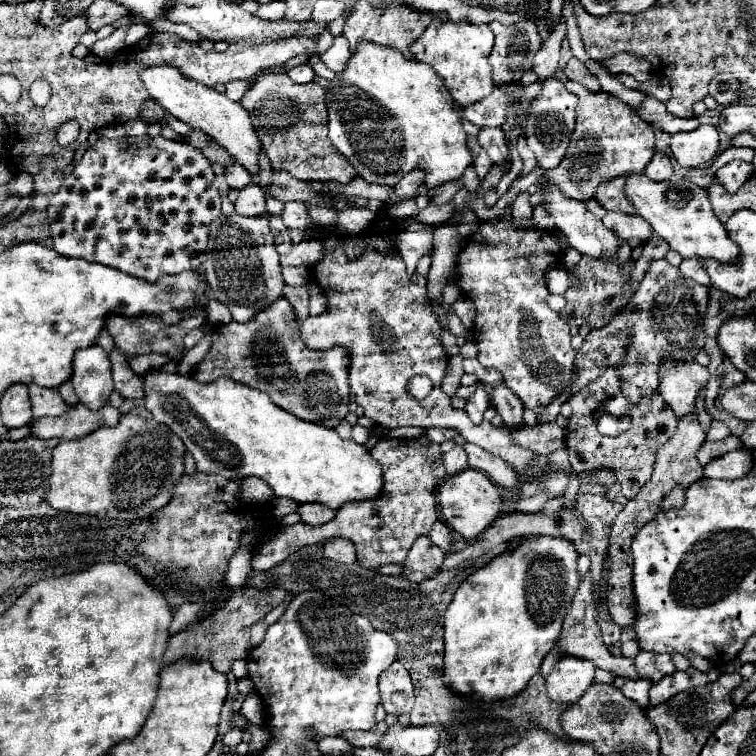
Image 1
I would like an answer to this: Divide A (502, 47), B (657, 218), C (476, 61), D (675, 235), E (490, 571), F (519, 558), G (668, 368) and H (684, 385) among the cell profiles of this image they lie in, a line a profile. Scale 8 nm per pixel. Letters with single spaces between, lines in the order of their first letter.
A
B D
C
E F
G H

